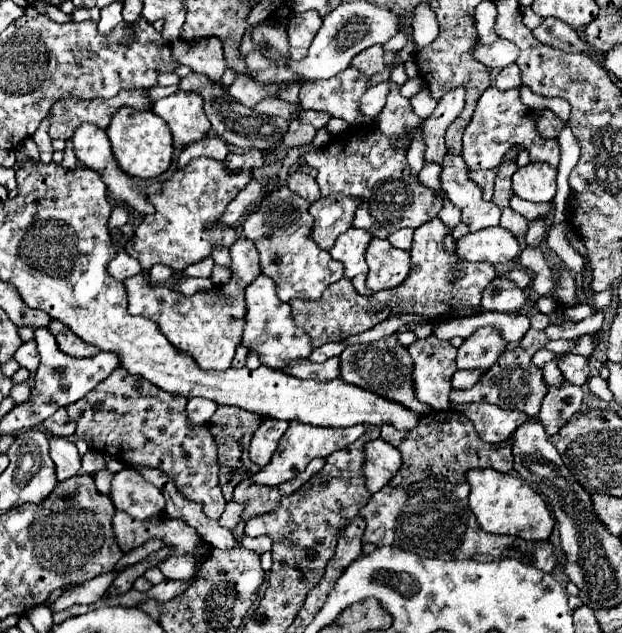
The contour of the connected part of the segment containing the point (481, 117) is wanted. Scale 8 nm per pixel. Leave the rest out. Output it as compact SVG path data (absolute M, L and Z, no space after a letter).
M489 87L471 117L471 123L465 129L463 135L463 161L467 163L469 171L479 171L479 169L495 169L503 155L513 147L523 147L531 153L531 161L545 161L551 163L551 167L559 165L561 151L557 139L543 139L535 127L535 111L529 109L521 97L519 97L519 87L499 91L497 87Z

